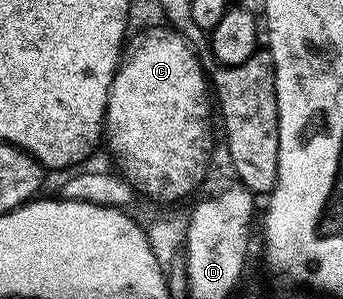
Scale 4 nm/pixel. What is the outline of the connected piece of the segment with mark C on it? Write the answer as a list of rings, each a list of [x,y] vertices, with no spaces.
[[[159,26],[144,29],[142,32],[135,32],[125,41],[122,55],[118,61],[118,70],[114,74],[114,81],[108,94],[106,103],[106,122],[104,125],[105,143],[110,143],[110,152],[118,159],[117,171],[130,181],[135,193],[139,197],[150,202],[156,202],[162,206],[173,205],[175,202],[185,201],[202,184],[202,179],[206,176],[206,171],[212,168],[210,142],[210,108],[212,112],[212,88],[208,83],[208,72],[205,72],[203,61],[190,49],[189,42],[186,41],[179,32],[175,32],[169,26]]]

